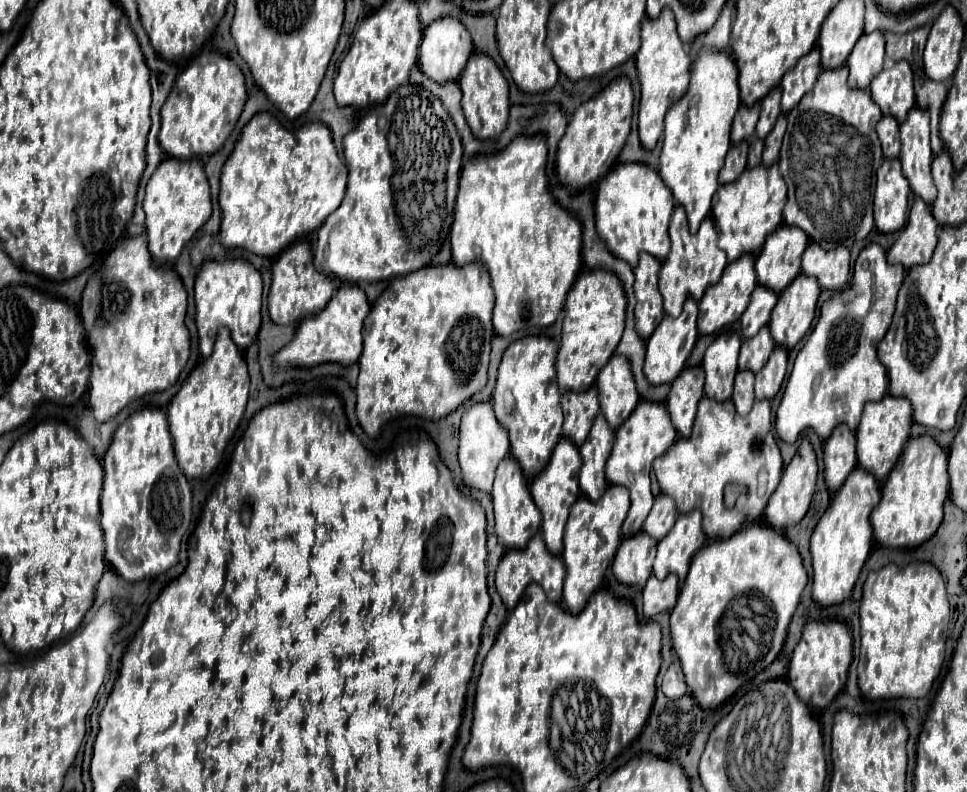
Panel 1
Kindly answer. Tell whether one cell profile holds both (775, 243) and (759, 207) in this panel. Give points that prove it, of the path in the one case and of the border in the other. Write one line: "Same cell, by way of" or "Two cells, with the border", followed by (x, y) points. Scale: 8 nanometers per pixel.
Two cells, with the border (755, 257), (761, 252), (766, 238), (784, 224)

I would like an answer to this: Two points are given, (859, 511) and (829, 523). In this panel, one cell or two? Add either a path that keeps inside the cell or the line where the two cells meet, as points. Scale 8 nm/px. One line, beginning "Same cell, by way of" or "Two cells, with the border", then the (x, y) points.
Same cell, by way of (843, 523), (840, 514), (832, 518)

